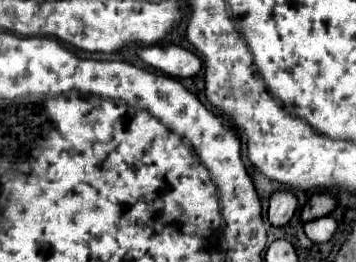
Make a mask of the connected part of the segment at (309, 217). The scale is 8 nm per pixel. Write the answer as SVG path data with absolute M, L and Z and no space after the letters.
M316 193L316 195L312 195L312 199L304 205L300 219L302 219L302 223L314 221L314 219L318 219L318 217L328 215L334 207L336 207L336 201L334 201L332 195L328 195L328 193Z

